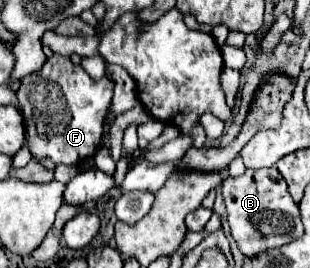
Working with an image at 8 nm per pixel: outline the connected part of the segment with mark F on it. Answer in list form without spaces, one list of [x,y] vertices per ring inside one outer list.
[[[55,54],[43,64],[41,72],[21,80],[17,98],[25,112],[27,146],[31,154],[35,158],[49,156],[55,164],[81,164],[93,156],[101,144],[103,120],[113,98],[113,80],[109,80],[109,76],[91,80],[81,66]]]

